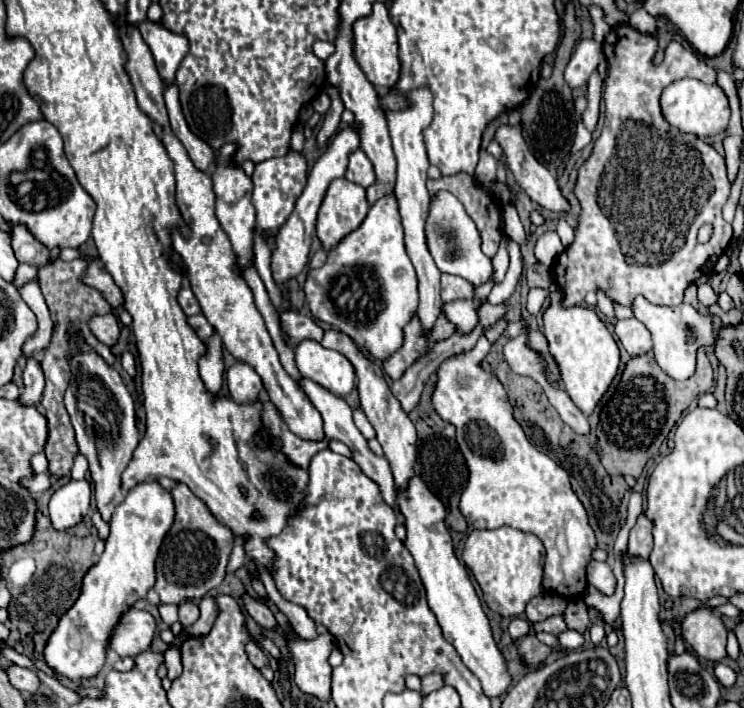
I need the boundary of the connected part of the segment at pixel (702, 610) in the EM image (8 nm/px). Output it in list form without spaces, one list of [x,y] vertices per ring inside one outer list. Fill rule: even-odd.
[[[698,607],[684,615],[682,637],[698,657],[710,659],[714,663],[726,657],[728,633],[722,623],[722,617],[710,607]]]

